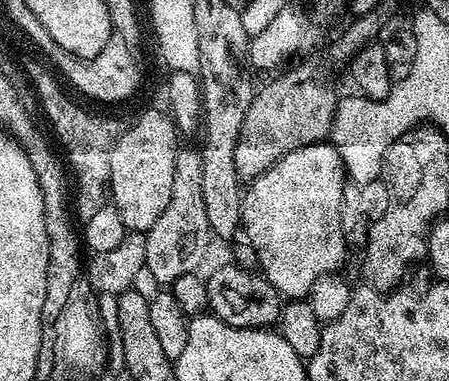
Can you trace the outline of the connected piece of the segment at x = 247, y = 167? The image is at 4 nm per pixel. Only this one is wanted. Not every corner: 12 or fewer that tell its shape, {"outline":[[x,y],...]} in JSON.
{"outline":[[304,62],[255,91],[234,151],[250,182],[325,141],[337,92]]}

